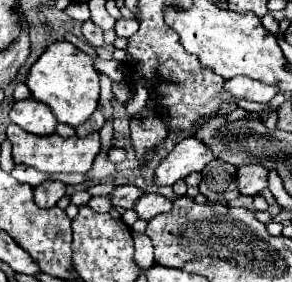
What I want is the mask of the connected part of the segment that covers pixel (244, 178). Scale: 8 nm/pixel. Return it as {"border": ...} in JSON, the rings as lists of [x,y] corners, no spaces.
{"border":[[[260,163],[236,167],[236,183],[242,195],[260,195],[268,187],[268,169]]]}

